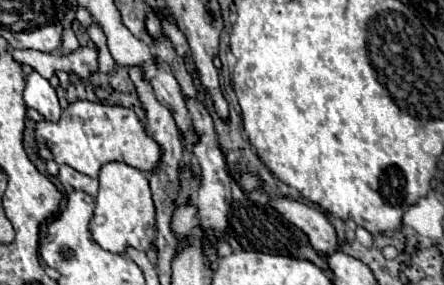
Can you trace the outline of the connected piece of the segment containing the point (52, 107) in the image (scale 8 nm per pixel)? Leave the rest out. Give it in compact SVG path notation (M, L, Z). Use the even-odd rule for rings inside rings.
M37 71L25 77L25 105L39 111L47 121L57 121L61 115L61 105L55 87L49 79L41 77Z

